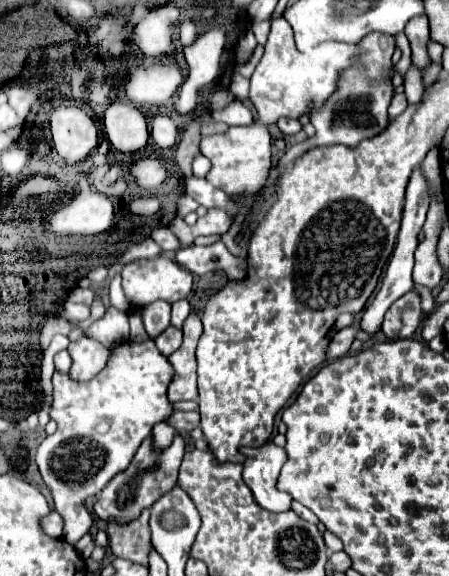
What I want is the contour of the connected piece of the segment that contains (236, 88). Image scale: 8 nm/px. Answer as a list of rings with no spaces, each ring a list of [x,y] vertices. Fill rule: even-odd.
[[[234,73],[231,78],[229,89],[235,97],[247,97],[249,86],[249,79],[244,78],[238,73]]]

